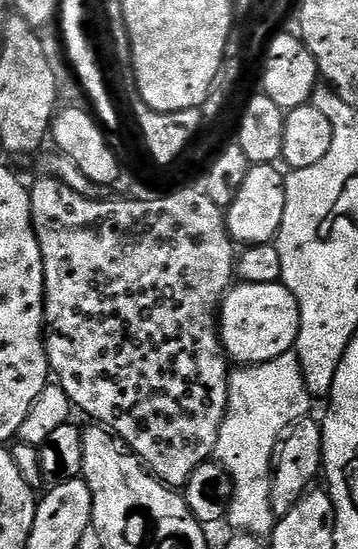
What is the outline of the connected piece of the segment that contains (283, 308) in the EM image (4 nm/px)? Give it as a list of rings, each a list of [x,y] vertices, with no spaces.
[[[235,283],[222,300],[220,331],[227,357],[235,365],[263,364],[291,351],[298,340],[300,310],[285,284]]]

